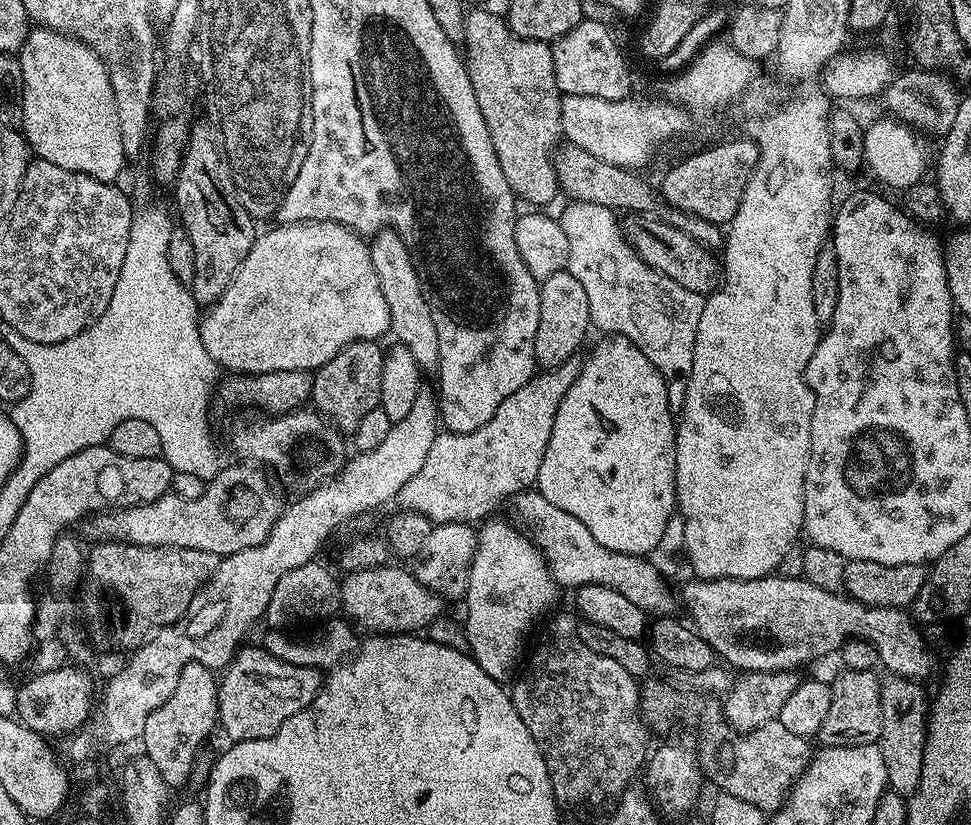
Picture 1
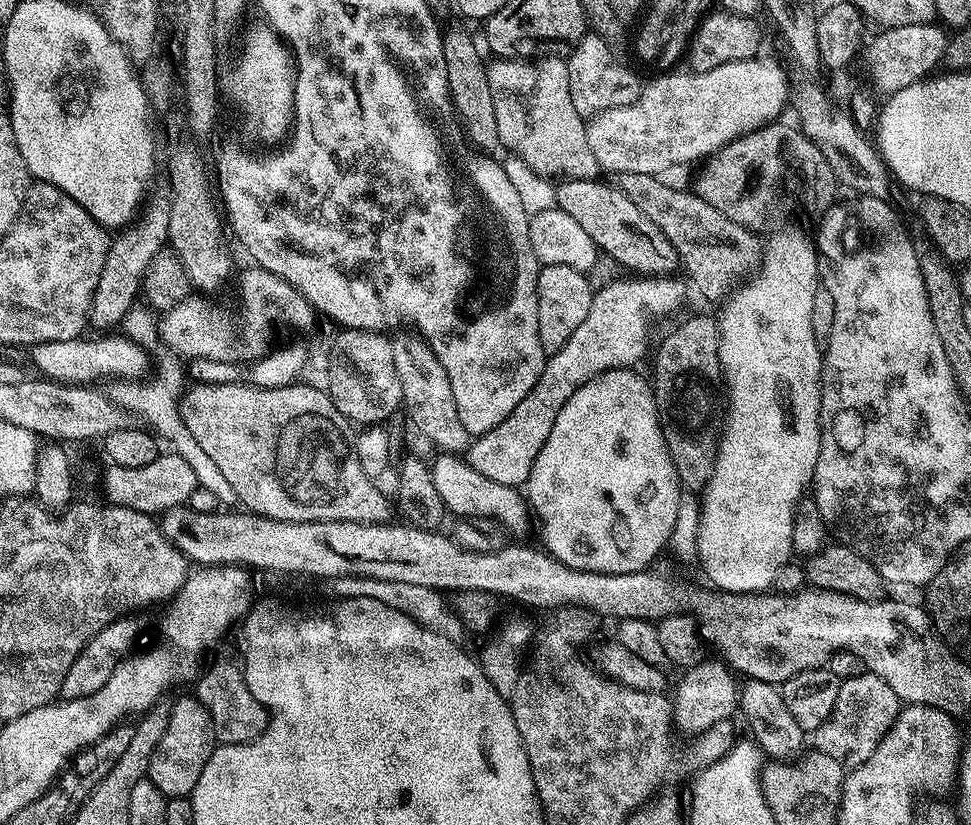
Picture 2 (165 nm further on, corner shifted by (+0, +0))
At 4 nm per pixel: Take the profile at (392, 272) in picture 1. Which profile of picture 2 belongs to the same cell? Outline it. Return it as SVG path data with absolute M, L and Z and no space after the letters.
M415 331L400 332L391 337L394 350L394 370L398 370L398 382L402 382L403 411L408 411L412 424L444 454L460 454L467 449L470 437L462 418L458 418L458 406L454 402L454 390L450 390L450 378L442 370L442 362L434 354L424 337Z

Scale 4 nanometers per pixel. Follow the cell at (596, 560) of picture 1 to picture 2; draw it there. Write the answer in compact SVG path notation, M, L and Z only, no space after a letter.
M440 454L437 455L436 461L431 461L430 467L432 477L434 478L434 486L438 486L438 494L442 494L442 502L445 509L449 513L452 512L456 518L477 518L488 517L495 520L501 529L506 533L513 532L513 537L524 538L528 532L528 516L530 518L530 505L522 495L519 487L503 484L502 482L494 482L494 478L486 478L486 474L478 474L478 470L474 470L467 459L461 458L456 454Z

